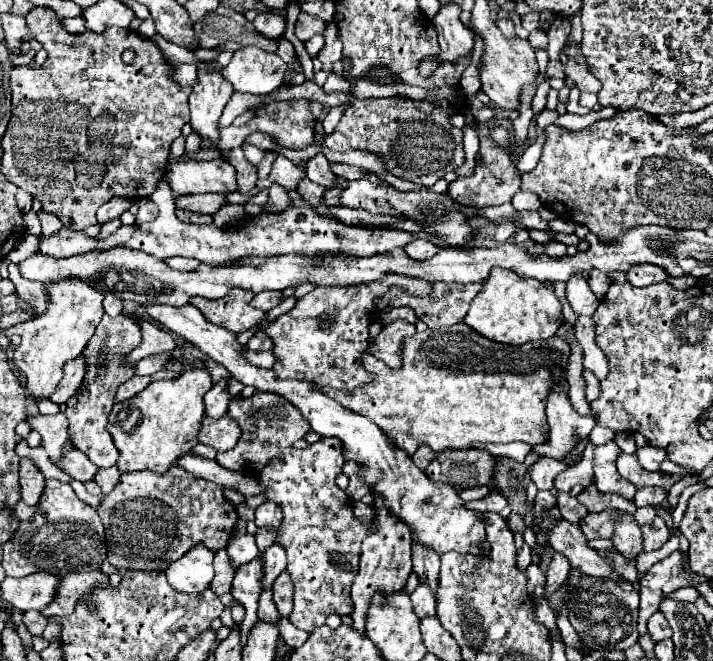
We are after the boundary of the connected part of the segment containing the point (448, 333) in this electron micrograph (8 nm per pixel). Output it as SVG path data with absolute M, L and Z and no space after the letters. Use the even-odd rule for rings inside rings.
M458 323L458 325L452 325L452 327L442 327L442 329L426 329L424 333L416 333L416 335L410 335L408 339L404 339L404 345L402 345L402 367L400 369L390 369L386 363L380 363L380 359L374 359L370 353L364 353L364 369L368 373L374 375L372 383L366 383L364 387L356 387L356 391L330 391L330 389L322 389L322 387L316 387L318 391L328 391L330 397L334 397L336 393L336 401L340 405L344 405L346 409L358 413L358 415L364 415L368 419L372 419L400 449L404 449L408 455L412 455L420 443L428 443L436 453L444 451L444 449L466 449L470 443L510 443L510 441L524 441L528 445L538 445L538 443L544 443L544 431L548 429L546 427L546 395L548 395L548 389L552 387L556 375L560 375L564 369L566 369L566 363L568 363L568 343L558 339L558 337L552 337L544 343L536 341L536 343L526 343L522 347L510 347L510 345L502 345L502 343L496 343L496 341L490 341L490 339L484 339L482 335L476 335L476 331L472 331L466 323Z

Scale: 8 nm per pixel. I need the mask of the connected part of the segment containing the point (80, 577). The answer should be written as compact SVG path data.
M100 571L92 573L68 573L60 579L60 587L56 591L56 599L40 611L44 617L66 617L72 613L76 603L94 587L106 585L108 577Z

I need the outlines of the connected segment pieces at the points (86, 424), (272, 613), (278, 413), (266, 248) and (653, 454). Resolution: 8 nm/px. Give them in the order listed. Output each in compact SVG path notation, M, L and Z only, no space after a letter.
M104 315L100 321L100 327L96 327L96 333L88 341L88 347L84 347L82 357L86 361L86 375L82 381L82 389L74 393L66 401L66 417L70 421L70 439L82 453L88 455L88 459L98 467L112 467L118 461L118 449L112 443L112 437L106 429L108 416L114 405L114 395L118 387L134 377L134 365L126 363L126 357L132 349L136 349L142 343L142 327L134 319L126 315L108 317Z
M268 589L268 591L264 591L264 593L260 595L258 617L260 617L262 621L268 621L268 623L274 623L274 625L278 625L278 621L280 621L280 615L278 615L278 611L276 611L276 605L274 605L274 601L272 601L272 589Z
M254 393L254 397L250 399L232 401L228 407L228 415L242 427L242 437L232 451L218 453L216 461L230 471L256 471L256 465L262 457L262 467L256 471L260 473L270 463L272 457L292 447L294 441L302 439L310 431L300 411L296 411L296 407L292 407L292 403L288 403L286 399L280 399L280 395L272 395L272 393Z
M164 179L158 183L158 189L150 195L150 199L158 205L160 213L154 221L120 227L116 233L112 233L106 239L92 239L86 233L72 231L72 229L60 229L58 233L50 237L40 237L38 253L52 255L56 259L64 259L78 253L88 251L108 251L112 247L128 247L128 249L140 249L144 253L150 253L158 259L168 257L192 257L200 263L218 267L232 263L244 255L284 255L284 253L298 253L298 255L354 255L354 257L372 257L376 253L386 253L396 247L404 247L414 239L412 233L406 231L392 231L392 229L362 229L354 225L344 225L334 219L322 219L314 213L312 207L292 207L286 213L280 215L258 215L254 221L248 223L246 229L240 231L228 231L218 229L214 223L210 225L192 225L184 223L176 217L176 205L174 197L168 185L164 185Z
M646 445L646 447L640 447L636 451L636 457L638 457L638 463L644 465L646 471L658 471L660 463L666 459L666 453L660 451L660 449L656 449L656 447Z

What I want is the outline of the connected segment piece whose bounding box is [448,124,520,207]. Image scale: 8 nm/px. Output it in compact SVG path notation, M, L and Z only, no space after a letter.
M479 124L477 133L478 135L484 135L480 138L480 155L484 159L484 165L476 167L472 177L458 177L454 183L450 183L448 193L452 197L460 199L462 205L470 205L470 207L502 205L502 203L510 201L514 197L514 193L520 189L520 171L514 167L510 157L504 151L500 151L500 147L496 147L492 143L492 135L490 135L488 125Z

